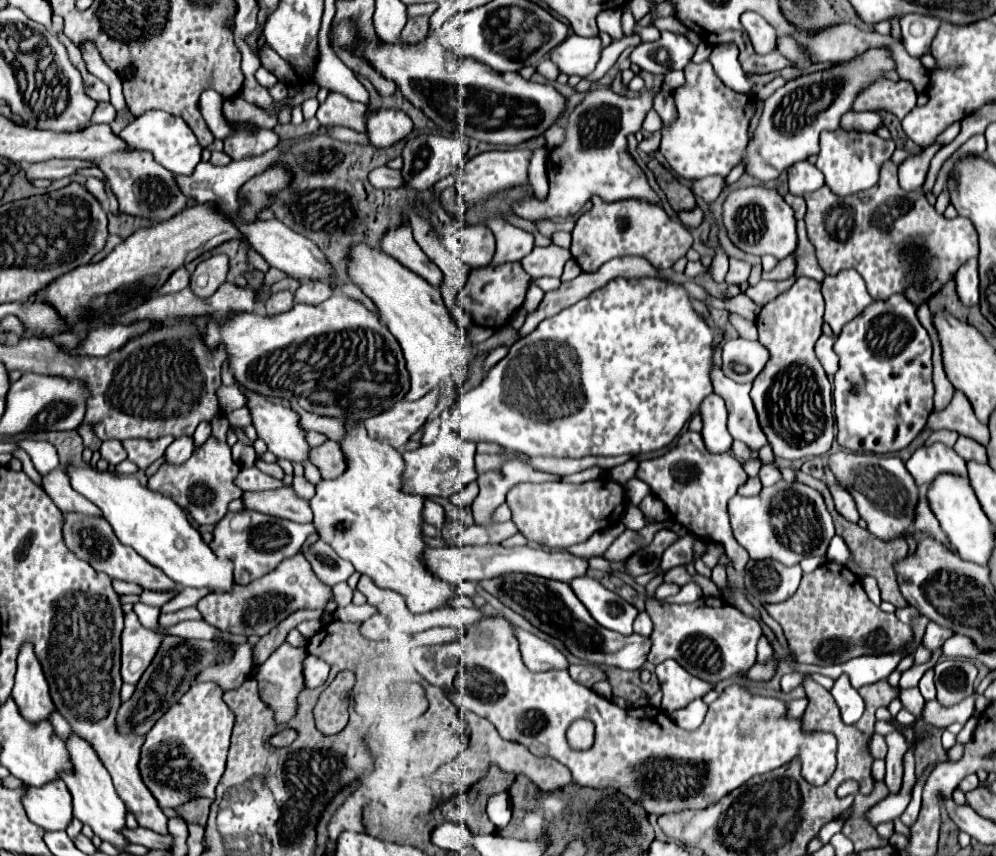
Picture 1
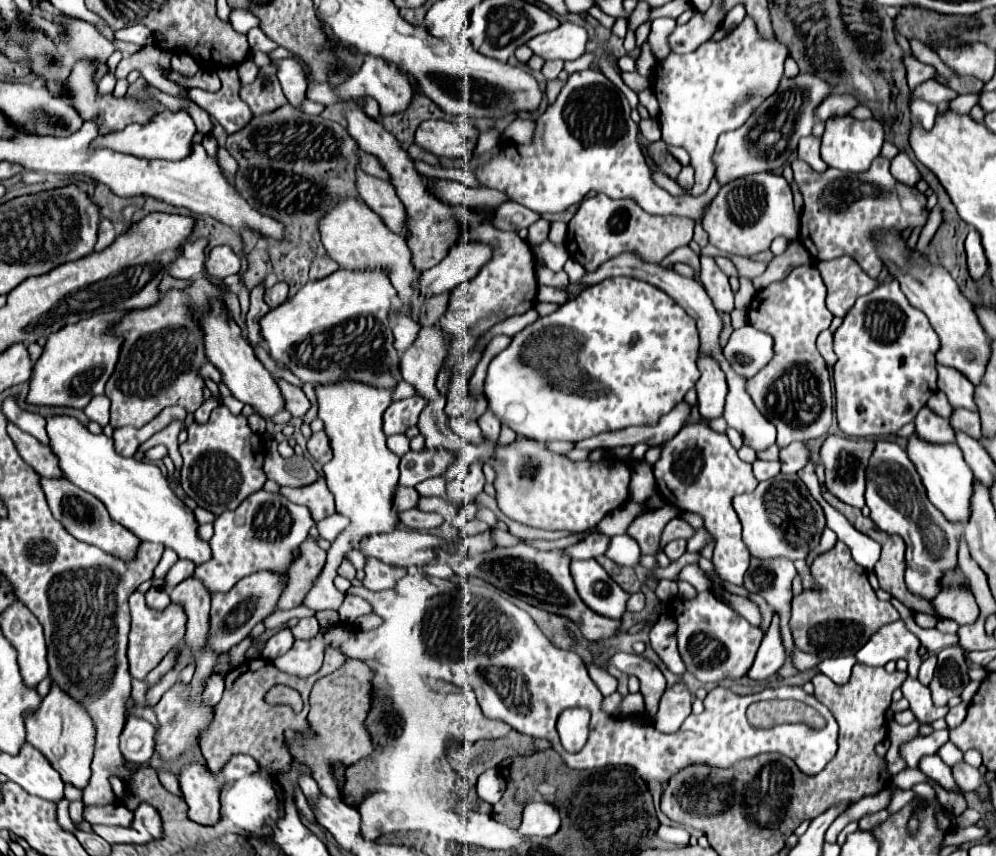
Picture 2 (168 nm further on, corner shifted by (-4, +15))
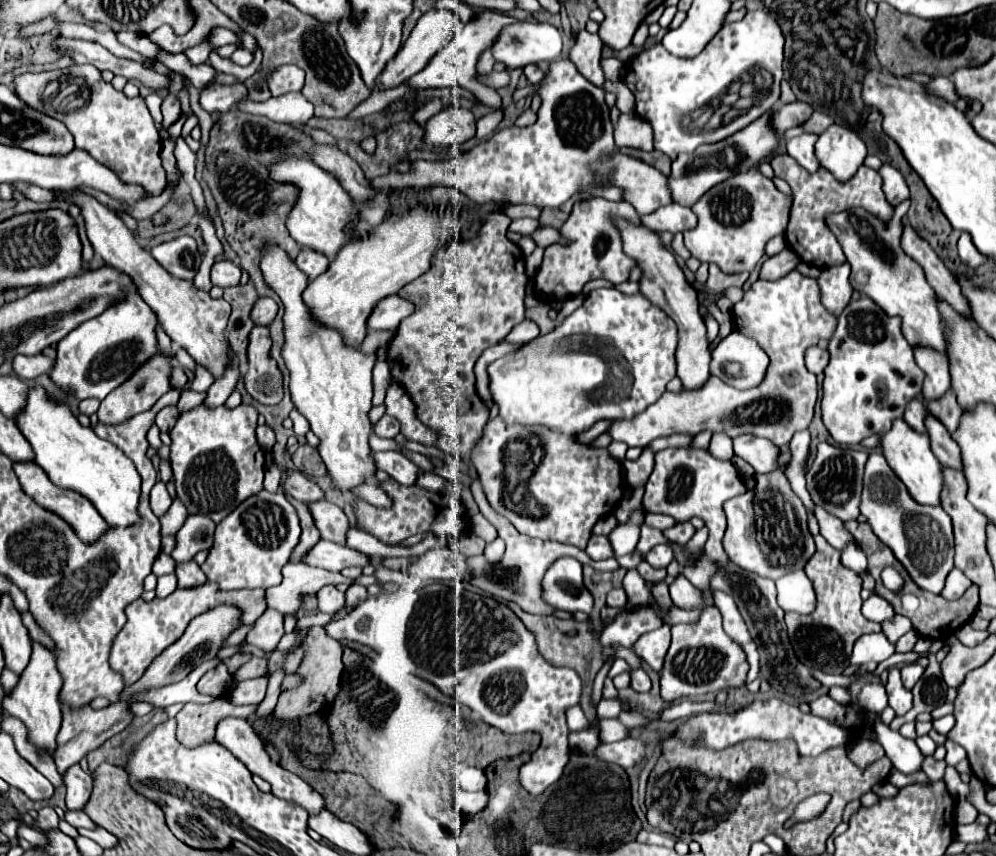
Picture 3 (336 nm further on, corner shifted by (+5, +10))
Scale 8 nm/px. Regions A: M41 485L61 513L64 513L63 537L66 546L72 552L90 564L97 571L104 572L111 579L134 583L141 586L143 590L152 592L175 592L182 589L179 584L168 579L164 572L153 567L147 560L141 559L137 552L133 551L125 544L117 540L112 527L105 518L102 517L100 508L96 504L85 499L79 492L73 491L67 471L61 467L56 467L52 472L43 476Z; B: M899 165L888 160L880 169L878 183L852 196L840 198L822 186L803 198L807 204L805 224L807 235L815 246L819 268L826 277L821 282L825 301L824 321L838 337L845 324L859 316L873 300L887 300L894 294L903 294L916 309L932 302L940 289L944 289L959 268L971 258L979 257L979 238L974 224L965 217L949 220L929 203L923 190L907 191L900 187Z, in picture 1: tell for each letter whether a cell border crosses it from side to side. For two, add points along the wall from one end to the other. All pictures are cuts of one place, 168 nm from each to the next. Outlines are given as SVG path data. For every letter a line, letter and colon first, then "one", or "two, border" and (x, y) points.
A: two, border (64, 513), (75, 512), (95, 518), (101, 516)
B: two, border (826, 275), (833, 275), (842, 269), (853, 268), (863, 280), (867, 293), (873, 299)

